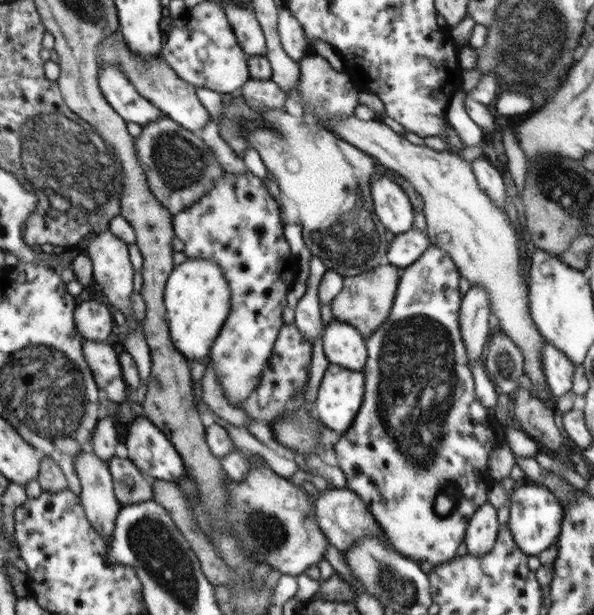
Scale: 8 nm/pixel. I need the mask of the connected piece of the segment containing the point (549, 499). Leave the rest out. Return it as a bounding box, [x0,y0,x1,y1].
[509,485,564,556]

